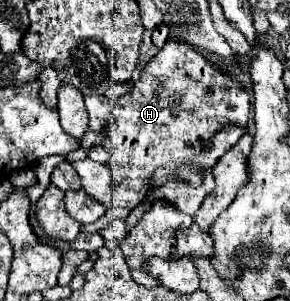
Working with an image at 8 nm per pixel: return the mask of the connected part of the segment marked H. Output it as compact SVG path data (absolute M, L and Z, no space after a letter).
M168 38L166 44L160 48L160 52L148 62L144 68L140 80L136 82L134 90L122 98L114 100L114 110L110 114L112 120L112 130L108 132L108 138L104 142L106 150L110 152L108 168L112 172L112 214L120 220L126 220L128 214L140 204L144 198L150 178L156 168L166 166L168 162L174 160L186 160L196 156L204 144L212 138L214 132L218 132L226 124L236 124L236 126L246 126L250 120L250 98L248 94L232 86L232 80L224 78L224 72L216 68L200 50Z

